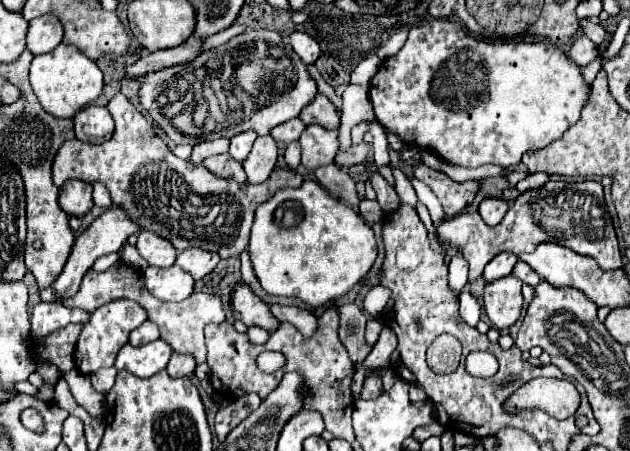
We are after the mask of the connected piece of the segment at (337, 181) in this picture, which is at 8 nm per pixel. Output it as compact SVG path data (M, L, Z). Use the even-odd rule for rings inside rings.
M330 164L330 166L322 166L320 170L314 172L316 174L316 180L328 188L328 192L338 198L338 200L344 200L346 204L350 206L358 206L360 198L358 198L358 192L356 192L356 182L346 174L342 172L340 168L336 168L336 164Z

